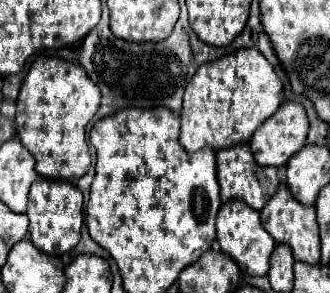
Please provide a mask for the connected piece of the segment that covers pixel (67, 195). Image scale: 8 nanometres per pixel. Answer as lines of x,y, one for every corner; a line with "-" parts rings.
37,178
29,192
29,238
51,256
61,256
63,252
69,252
79,242
79,232
83,226
83,196
81,190
67,180
49,180
49,178

